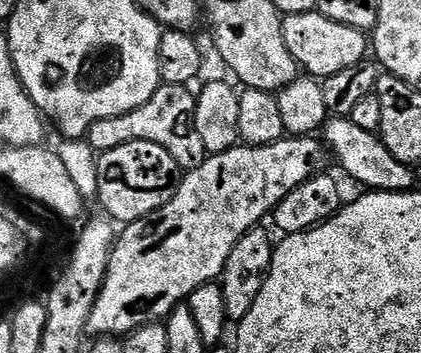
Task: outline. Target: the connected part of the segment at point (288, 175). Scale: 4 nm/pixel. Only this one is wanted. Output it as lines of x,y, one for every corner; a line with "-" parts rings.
286,137
271,145
263,145
262,147
250,147
248,145
236,145
227,152
221,152
218,155
209,155
203,161
203,165
199,165
195,170
188,172
177,184
177,191
171,197
171,201
167,201
167,205
163,205
155,213
151,213
147,217
143,217
139,221
128,224
124,228
125,231
120,232
119,238
114,242
113,249
109,253
109,267
105,270
105,279
101,283
101,292
97,295
97,300
93,303
93,308
89,314
88,334
93,337
126,337
133,331
139,330
143,326
149,324
160,324
169,318
169,315
182,306
188,300
189,294
195,289
199,289
199,285
207,285
208,283
220,280
222,273
225,272
225,262
227,257
231,257
231,249
235,249
235,245
254,227
262,222
261,218
268,216
278,203
283,201
283,197
287,197
287,193
291,193
299,185
303,185
308,179
314,175
324,172
325,159
327,160
327,148
320,138
317,137

